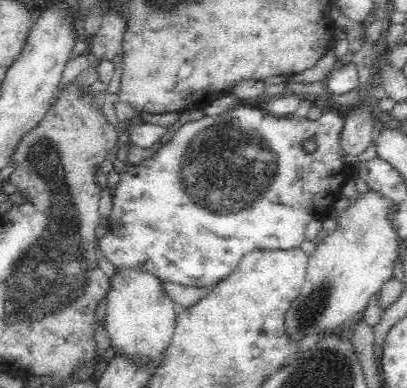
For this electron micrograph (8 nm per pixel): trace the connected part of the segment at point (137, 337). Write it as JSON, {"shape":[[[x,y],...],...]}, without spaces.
{"shape":[[[116,271],[109,280],[104,326],[116,355],[126,357],[140,367],[154,370],[173,338],[179,311],[175,302],[164,293],[160,282],[158,277],[146,271]]]}

